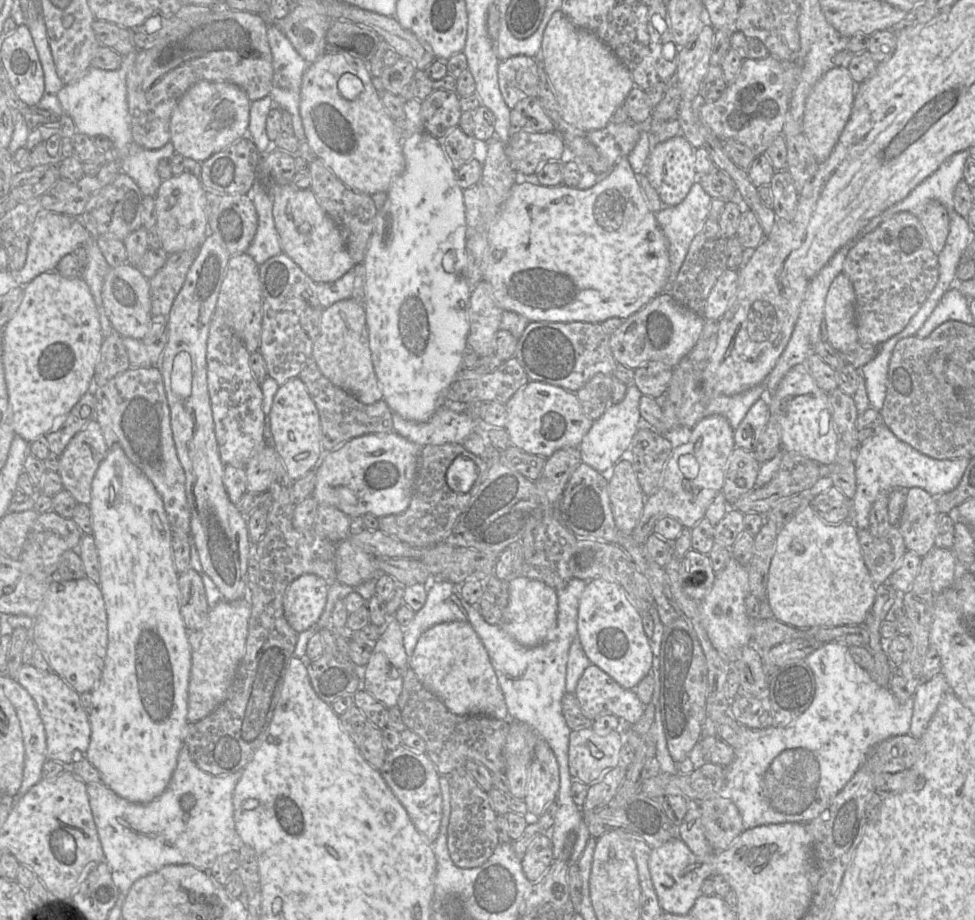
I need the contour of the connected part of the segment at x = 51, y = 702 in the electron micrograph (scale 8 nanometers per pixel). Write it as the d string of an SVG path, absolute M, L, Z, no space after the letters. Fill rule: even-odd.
M21 665L16 681L35 701L46 733L47 759L64 764L67 768L85 753L90 744L89 713L80 703L80 694L55 672L40 671L33 665Z

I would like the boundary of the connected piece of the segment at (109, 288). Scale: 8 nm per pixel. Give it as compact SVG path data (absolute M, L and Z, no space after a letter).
M126 262L110 268L102 287L102 299L110 323L120 336L137 340L142 340L146 336L153 322L150 285L149 279L136 267Z

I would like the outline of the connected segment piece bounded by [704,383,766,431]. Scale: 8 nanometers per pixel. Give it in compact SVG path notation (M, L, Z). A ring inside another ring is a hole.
M762 383L736 395L711 398L704 409L704 417L724 416L735 431L751 406L765 396L765 385Z

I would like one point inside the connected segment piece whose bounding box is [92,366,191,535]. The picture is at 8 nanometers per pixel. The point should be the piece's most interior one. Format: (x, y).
(132, 409)

